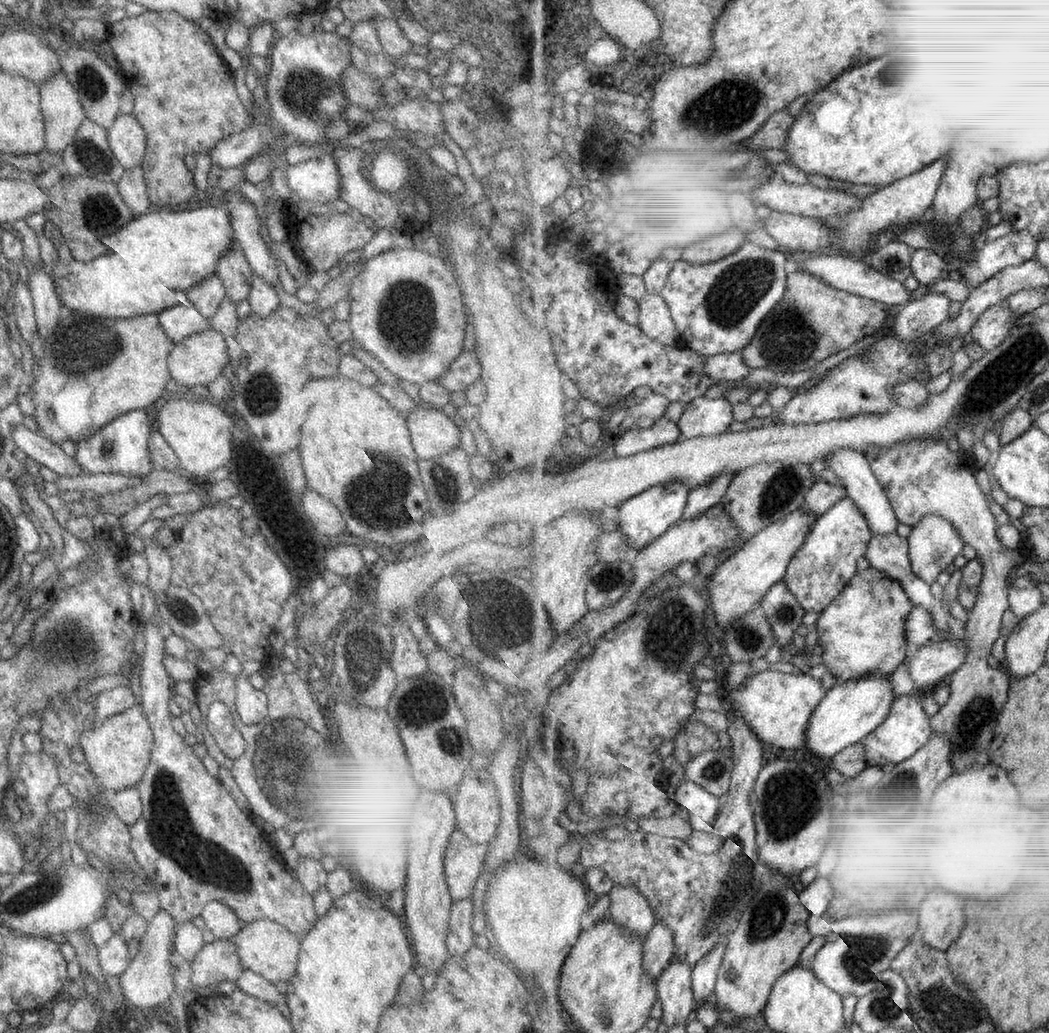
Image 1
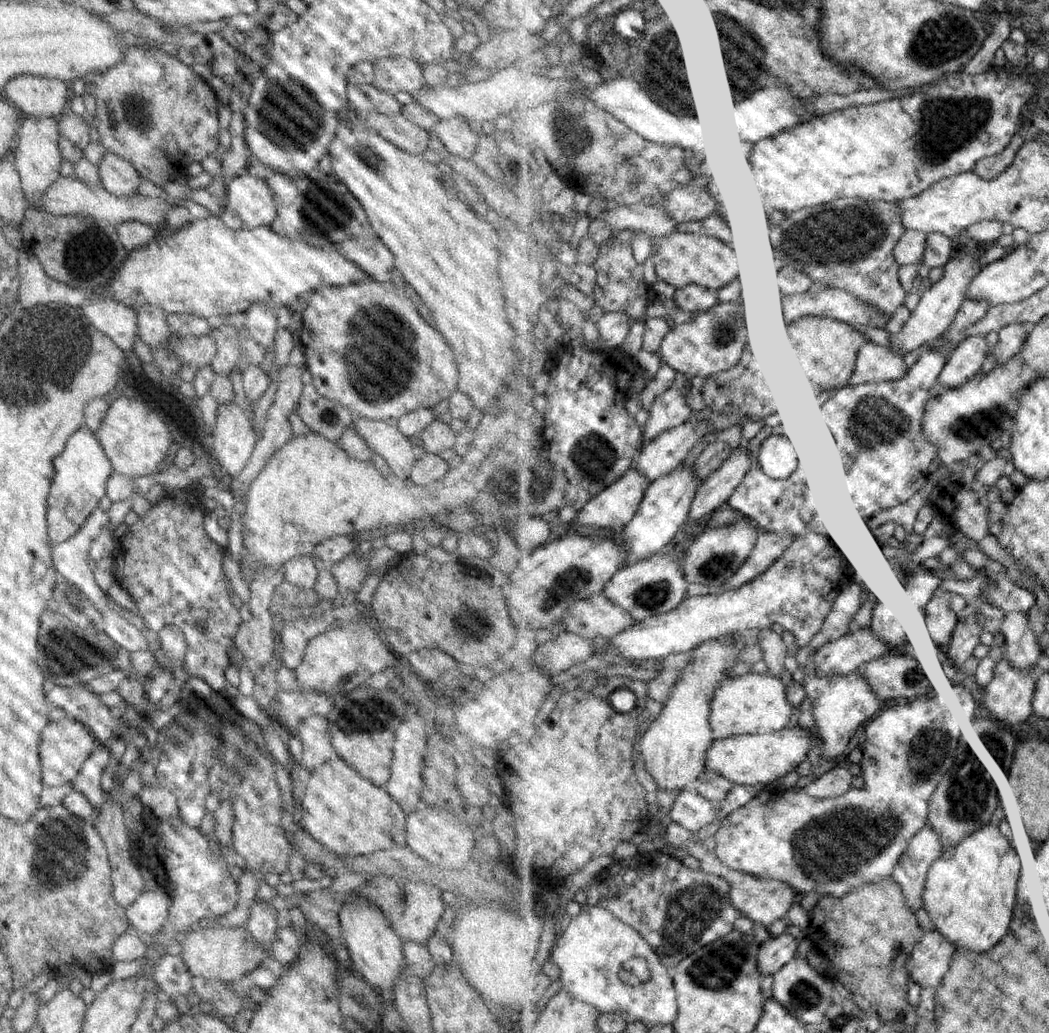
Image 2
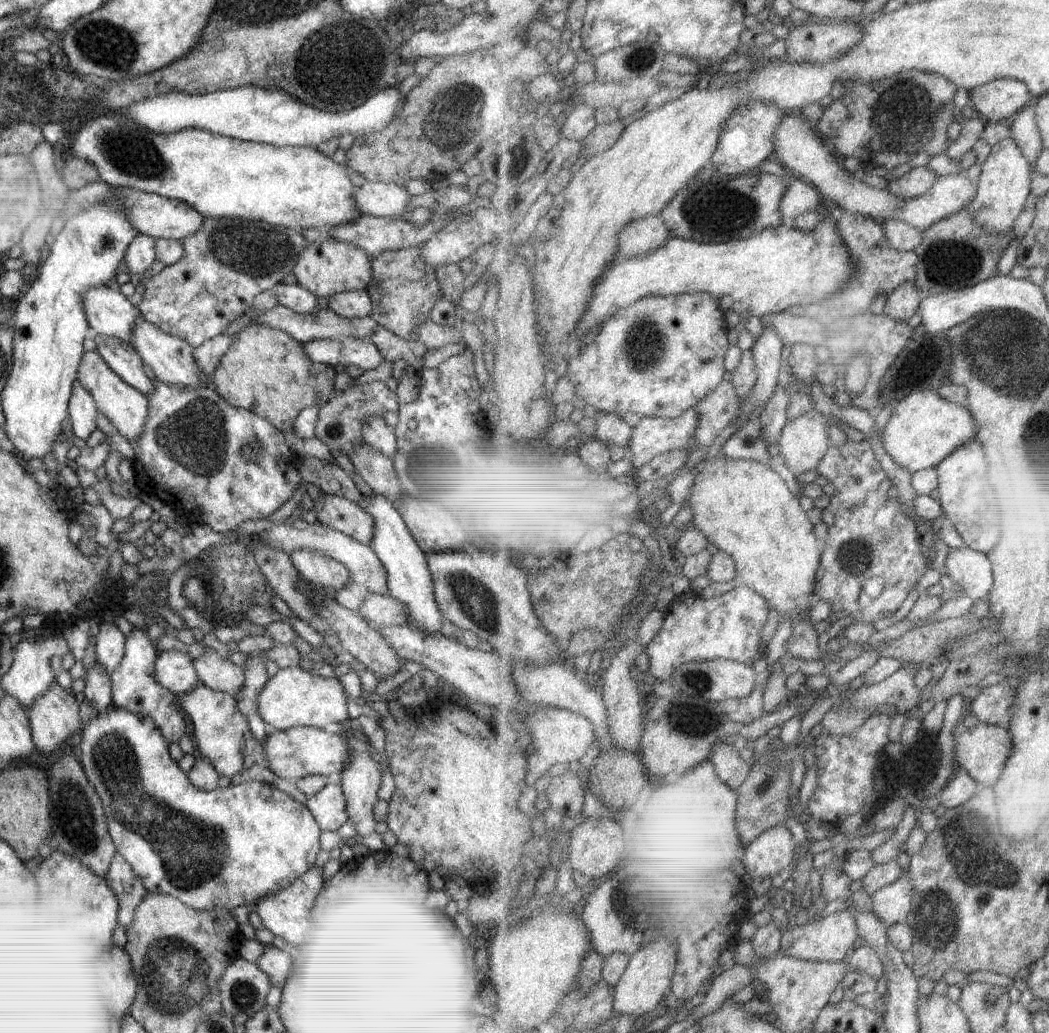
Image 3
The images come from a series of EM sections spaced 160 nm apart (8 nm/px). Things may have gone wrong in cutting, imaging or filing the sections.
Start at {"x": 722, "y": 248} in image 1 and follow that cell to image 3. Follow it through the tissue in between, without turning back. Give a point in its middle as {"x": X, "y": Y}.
{"x": 350, "y": 304}

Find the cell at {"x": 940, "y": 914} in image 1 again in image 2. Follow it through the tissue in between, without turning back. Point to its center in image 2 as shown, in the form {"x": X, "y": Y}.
{"x": 932, "y": 958}

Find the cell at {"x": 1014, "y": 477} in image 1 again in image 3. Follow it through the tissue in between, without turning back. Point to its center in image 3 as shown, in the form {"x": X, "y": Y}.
{"x": 48, "y": 327}

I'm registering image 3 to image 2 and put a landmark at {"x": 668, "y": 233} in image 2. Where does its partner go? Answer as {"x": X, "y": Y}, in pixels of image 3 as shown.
{"x": 364, "y": 226}

